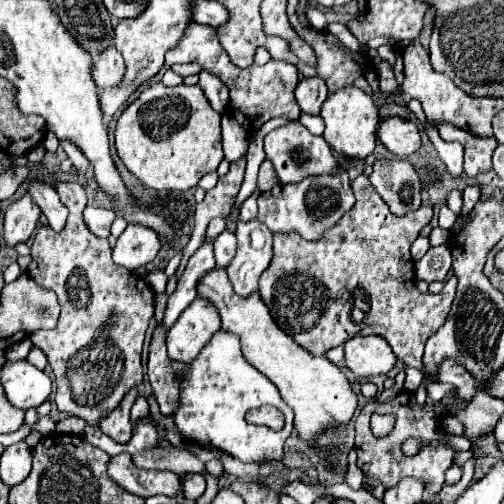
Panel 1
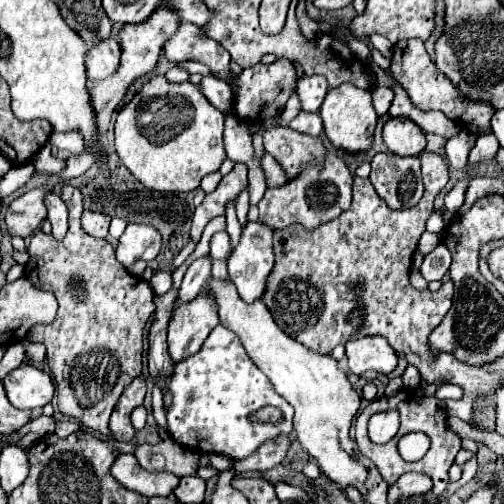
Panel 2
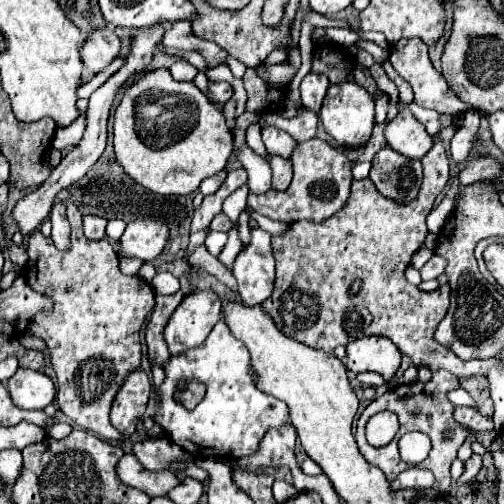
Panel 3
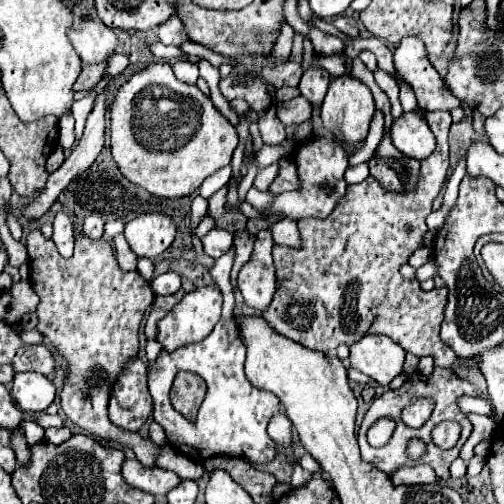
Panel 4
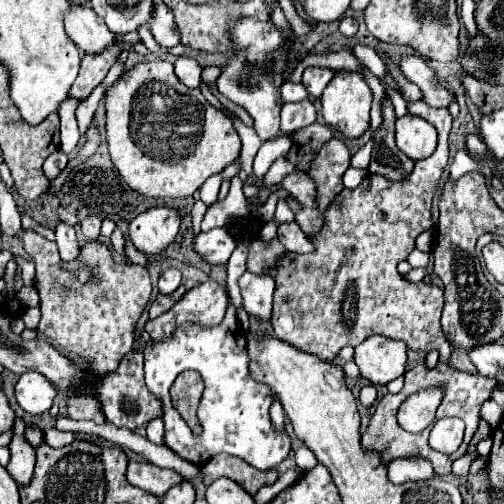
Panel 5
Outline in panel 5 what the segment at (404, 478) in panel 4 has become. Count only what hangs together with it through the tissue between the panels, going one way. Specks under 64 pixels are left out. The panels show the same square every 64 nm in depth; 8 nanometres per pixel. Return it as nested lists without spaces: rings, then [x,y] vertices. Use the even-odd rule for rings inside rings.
[[[408,458],[408,460],[394,460],[388,466],[388,478],[394,484],[404,484],[404,482],[418,482],[418,480],[430,480],[434,474],[432,464],[420,458]]]

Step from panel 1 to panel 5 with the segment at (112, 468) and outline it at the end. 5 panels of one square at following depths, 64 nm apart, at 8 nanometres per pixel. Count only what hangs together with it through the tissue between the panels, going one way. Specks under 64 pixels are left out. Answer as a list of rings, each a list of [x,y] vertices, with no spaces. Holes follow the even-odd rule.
[[[128,462],[126,478],[132,486],[142,488],[158,498],[162,498],[172,486],[176,486],[184,480],[178,472],[158,468],[150,462]]]

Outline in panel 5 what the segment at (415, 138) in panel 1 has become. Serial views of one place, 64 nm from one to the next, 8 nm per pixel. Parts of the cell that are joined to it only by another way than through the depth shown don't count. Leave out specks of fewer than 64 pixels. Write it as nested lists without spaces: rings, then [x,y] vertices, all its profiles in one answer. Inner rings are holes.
[[[406,114],[396,120],[396,144],[412,160],[428,158],[436,150],[436,128],[420,116]]]

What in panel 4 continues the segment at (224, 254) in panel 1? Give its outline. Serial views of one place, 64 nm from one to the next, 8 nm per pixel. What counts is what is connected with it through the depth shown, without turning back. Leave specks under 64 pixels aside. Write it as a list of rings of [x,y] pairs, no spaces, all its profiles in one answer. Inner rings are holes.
[[[210,230],[204,238],[202,238],[202,244],[204,244],[204,252],[212,258],[220,258],[232,244],[232,234],[226,232],[226,230]]]

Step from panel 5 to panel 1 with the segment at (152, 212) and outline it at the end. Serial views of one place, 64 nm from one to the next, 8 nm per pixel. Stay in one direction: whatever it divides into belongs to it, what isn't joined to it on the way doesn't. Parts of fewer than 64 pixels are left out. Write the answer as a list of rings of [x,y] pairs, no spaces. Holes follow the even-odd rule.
[[[128,224],[128,228],[116,240],[112,258],[114,258],[114,264],[134,272],[146,266],[148,262],[152,262],[160,246],[162,244],[154,230],[140,224]]]

